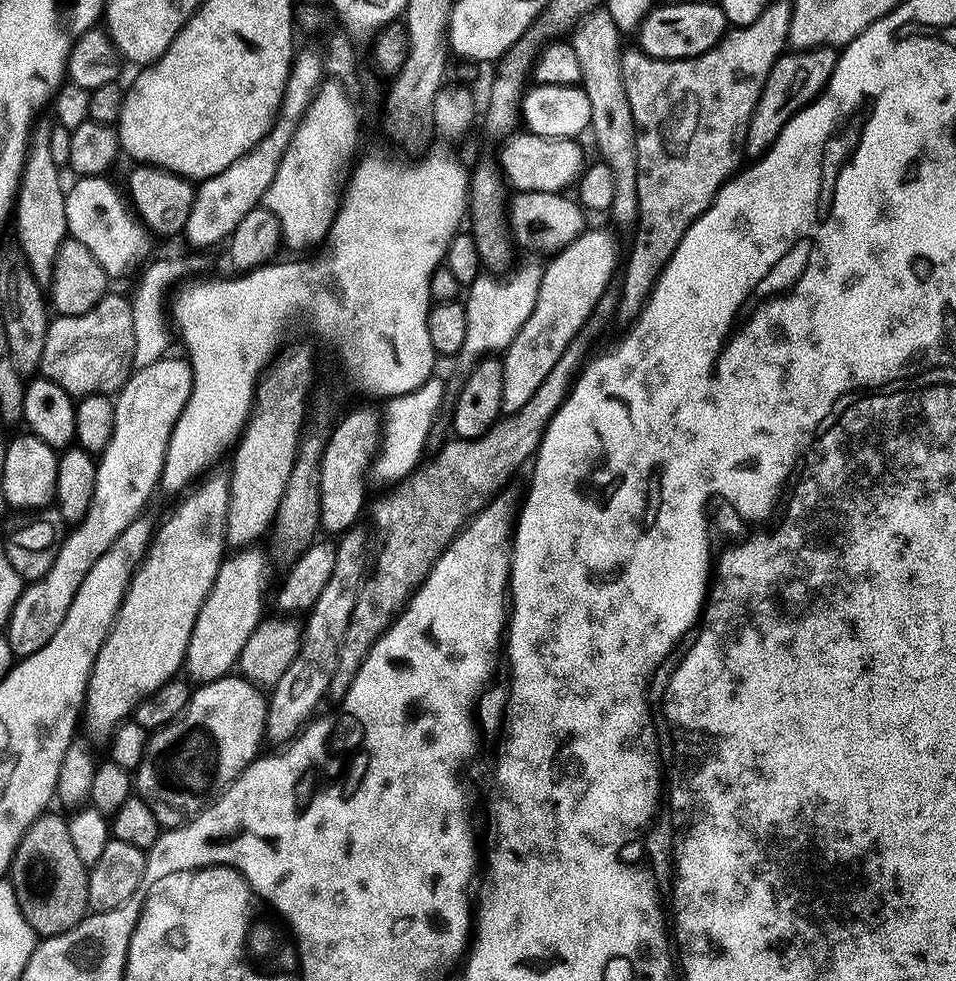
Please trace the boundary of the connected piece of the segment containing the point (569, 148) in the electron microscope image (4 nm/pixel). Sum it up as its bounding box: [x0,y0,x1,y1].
[499,130,586,192]

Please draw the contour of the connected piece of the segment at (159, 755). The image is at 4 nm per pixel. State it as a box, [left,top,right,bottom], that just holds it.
[134,674,267,814]

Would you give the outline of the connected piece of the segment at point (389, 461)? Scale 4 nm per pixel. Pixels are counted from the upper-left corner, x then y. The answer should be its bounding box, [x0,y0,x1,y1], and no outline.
[370,374,444,486]

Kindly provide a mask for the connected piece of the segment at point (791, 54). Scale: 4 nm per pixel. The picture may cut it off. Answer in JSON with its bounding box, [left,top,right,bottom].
[744,46,837,158]

